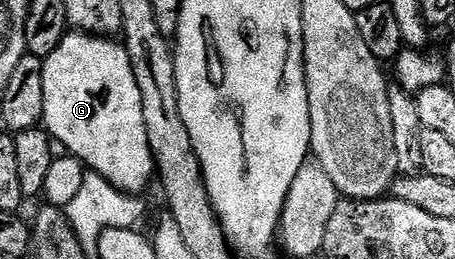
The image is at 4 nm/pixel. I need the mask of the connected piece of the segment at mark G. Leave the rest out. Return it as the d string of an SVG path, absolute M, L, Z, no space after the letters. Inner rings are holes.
M72 31L65 35L57 48L44 59L43 73L45 74L45 110L43 111L42 127L47 135L58 147L59 144L63 147L60 149L76 156L83 163L84 168L101 174L101 178L108 180L117 190L132 194L143 194L143 191L147 188L147 183L150 180L152 183L155 176L155 163L149 150L149 134L145 134L145 110L141 106L141 90L137 90L137 78L133 78L133 66L129 66L129 54L122 43L115 38L92 36L85 32Z

